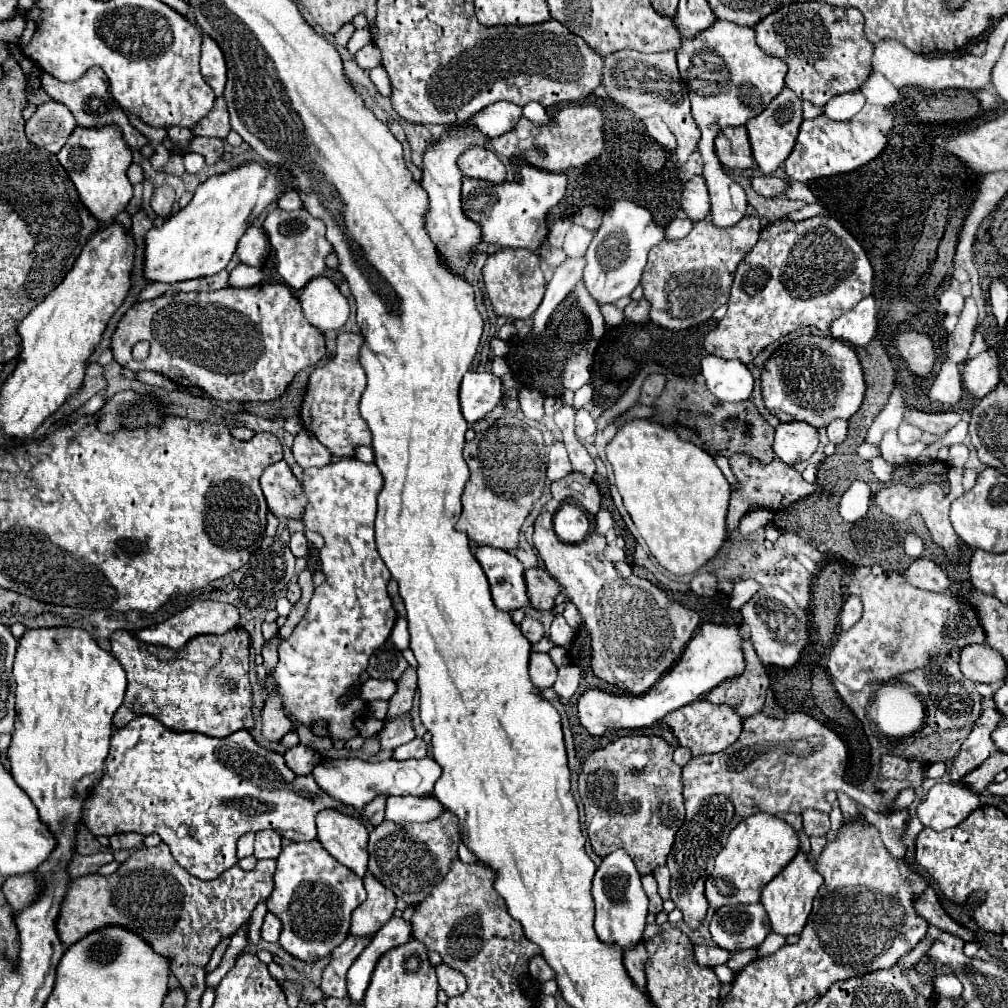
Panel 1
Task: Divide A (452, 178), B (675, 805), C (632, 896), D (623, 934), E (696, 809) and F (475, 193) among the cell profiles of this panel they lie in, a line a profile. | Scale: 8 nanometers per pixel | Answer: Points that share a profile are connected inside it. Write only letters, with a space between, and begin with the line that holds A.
A
B
C D
E
F

